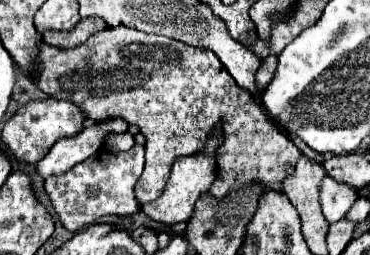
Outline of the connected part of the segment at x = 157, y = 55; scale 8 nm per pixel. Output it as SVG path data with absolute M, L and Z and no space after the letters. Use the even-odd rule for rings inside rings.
M108 27L104 29L102 33L94 33L94 41L86 41L82 43L80 47L74 47L74 49L58 49L58 47L50 47L50 45L44 45L40 41L40 77L38 77L38 87L48 95L48 97L56 97L56 99L64 99L64 101L72 101L74 105L78 105L84 113L86 119L92 119L92 121L104 121L108 117L124 117L128 123L134 123L140 127L140 131L144 133L148 145L146 145L146 167L144 167L144 173L140 177L140 181L136 183L136 197L138 201L144 205L144 203L150 203L154 199L160 197L164 185L166 185L166 179L170 175L170 167L174 163L176 157L182 157L182 155L194 155L194 153L200 153L204 151L206 147L206 139L212 135L214 131L214 125L222 125L222 135L224 135L224 141L222 145L216 149L216 179L210 187L210 193L214 193L216 197L224 197L230 189L236 189L240 185L244 185L246 181L262 181L266 185L280 185L282 179L294 169L294 163L298 161L298 157L302 155L300 149L282 133L278 131L278 127L266 117L266 113L262 113L262 107L252 99L250 93L246 93L242 87L236 85L236 81L230 77L230 73L224 69L224 65L218 61L218 57L212 53L212 51L206 51L206 49L200 49L200 47L192 47L192 45L186 45L186 43L180 43L180 41L174 41L170 37L162 37L162 35L146 35L146 33L140 33L136 29L130 29L130 27Z

